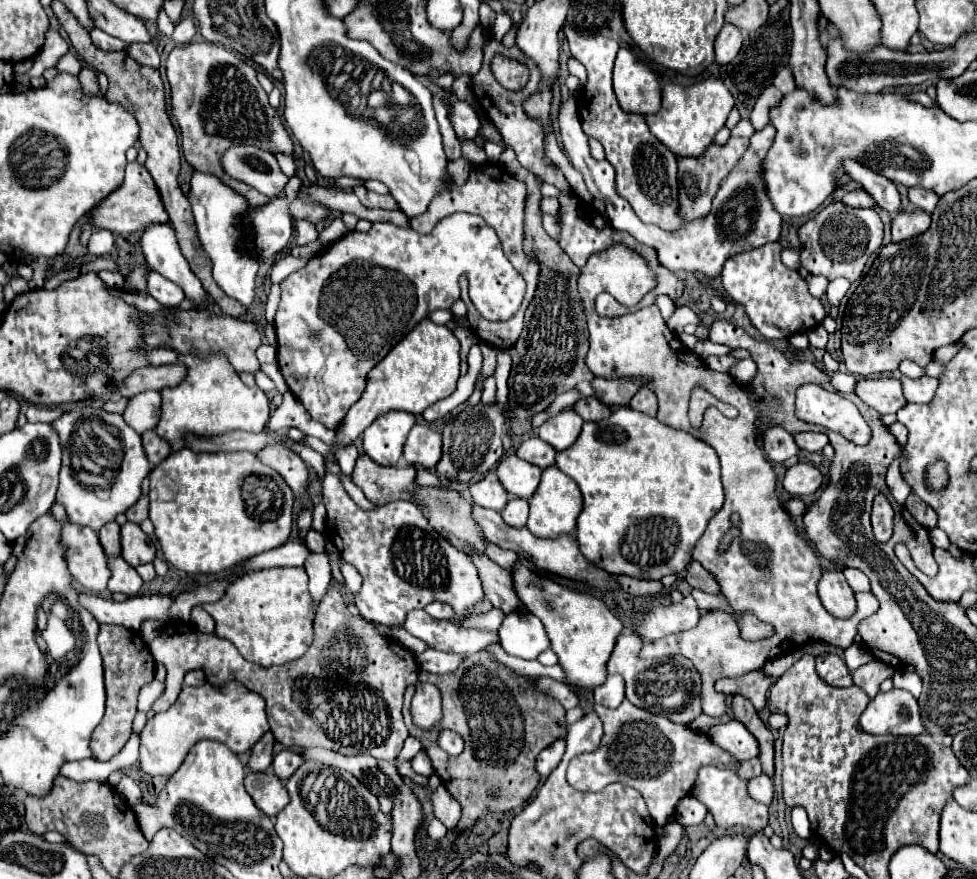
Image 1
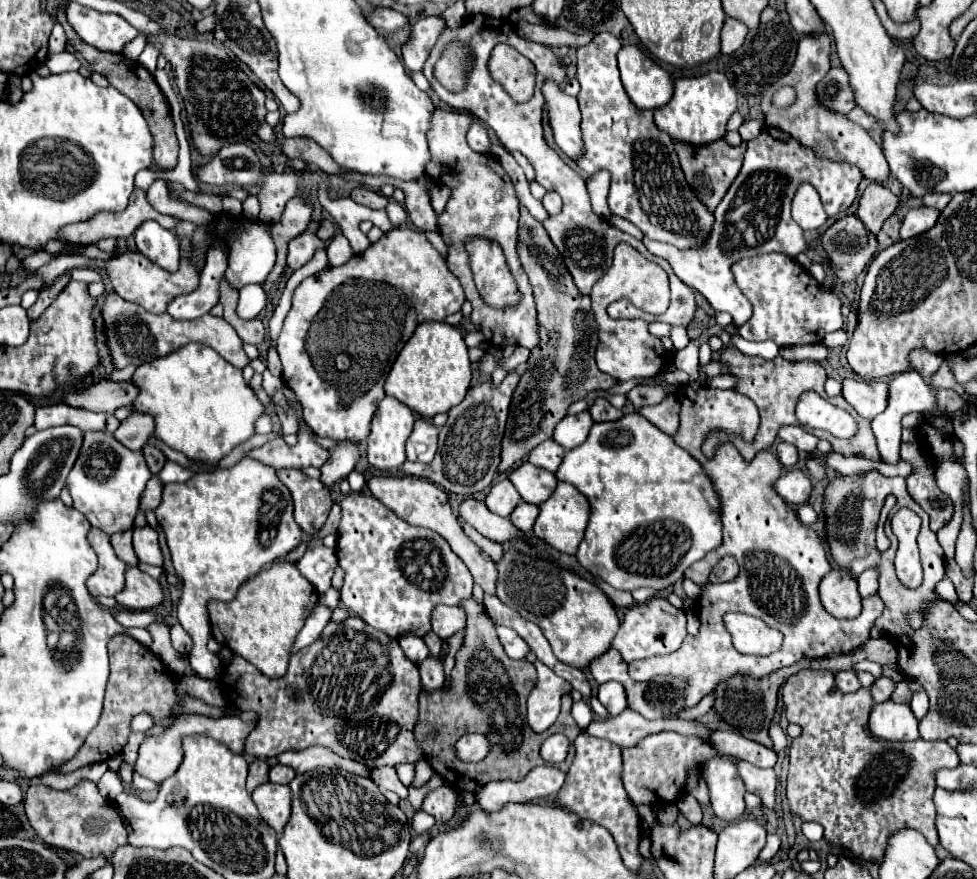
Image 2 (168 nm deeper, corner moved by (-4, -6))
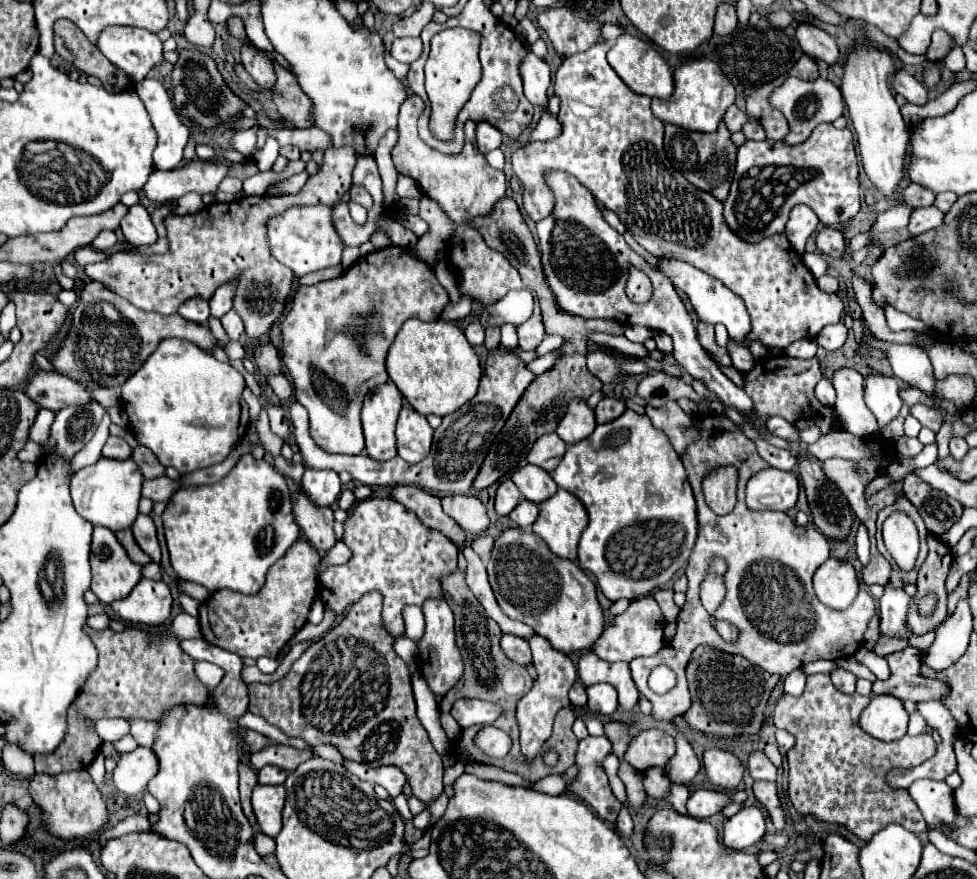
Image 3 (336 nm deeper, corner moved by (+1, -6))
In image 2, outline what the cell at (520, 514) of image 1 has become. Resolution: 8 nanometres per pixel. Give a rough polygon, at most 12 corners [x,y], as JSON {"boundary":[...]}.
{"boundary":[[518,503],[510,521],[524,533],[530,533],[538,517],[538,507]]}

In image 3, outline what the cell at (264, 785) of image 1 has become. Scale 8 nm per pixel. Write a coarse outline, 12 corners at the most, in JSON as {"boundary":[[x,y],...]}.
{"boundary":[[257,785],[251,805],[261,833],[281,831],[283,785]]}

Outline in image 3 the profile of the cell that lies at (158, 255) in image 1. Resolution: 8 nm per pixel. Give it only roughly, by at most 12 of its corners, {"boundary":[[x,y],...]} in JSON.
{"boundary":[[143,205],[129,207],[121,221],[125,239],[137,247],[157,241]]}

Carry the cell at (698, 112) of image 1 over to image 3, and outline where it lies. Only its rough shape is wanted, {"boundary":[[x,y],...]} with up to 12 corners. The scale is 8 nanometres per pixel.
{"boundary":[[709,59],[675,69],[675,91],[653,99],[667,123],[711,133],[735,87]]}

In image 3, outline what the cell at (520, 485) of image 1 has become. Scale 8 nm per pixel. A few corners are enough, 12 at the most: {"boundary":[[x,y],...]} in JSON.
{"boundary":[[529,463],[511,479],[535,503],[559,489],[547,471]]}

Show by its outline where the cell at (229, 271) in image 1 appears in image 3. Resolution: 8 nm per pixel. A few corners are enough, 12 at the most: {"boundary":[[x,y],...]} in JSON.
{"boundary":[[233,309],[221,317],[227,337],[237,341],[243,321]]}

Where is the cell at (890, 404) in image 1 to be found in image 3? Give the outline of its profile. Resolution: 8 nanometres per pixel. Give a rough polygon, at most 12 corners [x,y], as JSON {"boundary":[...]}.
{"boundary":[[837,369],[835,413],[841,427],[869,437],[879,427],[863,401],[863,375]]}

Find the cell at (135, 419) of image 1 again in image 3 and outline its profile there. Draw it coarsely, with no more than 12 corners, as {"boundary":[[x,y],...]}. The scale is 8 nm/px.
{"boundary":[[109,437],[105,459],[129,459],[131,447],[121,437]]}

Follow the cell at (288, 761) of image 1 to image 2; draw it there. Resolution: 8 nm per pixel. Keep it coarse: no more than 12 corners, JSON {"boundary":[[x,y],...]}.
{"boundary":[[286,765],[270,769],[272,783],[288,785],[296,777],[294,769]]}

